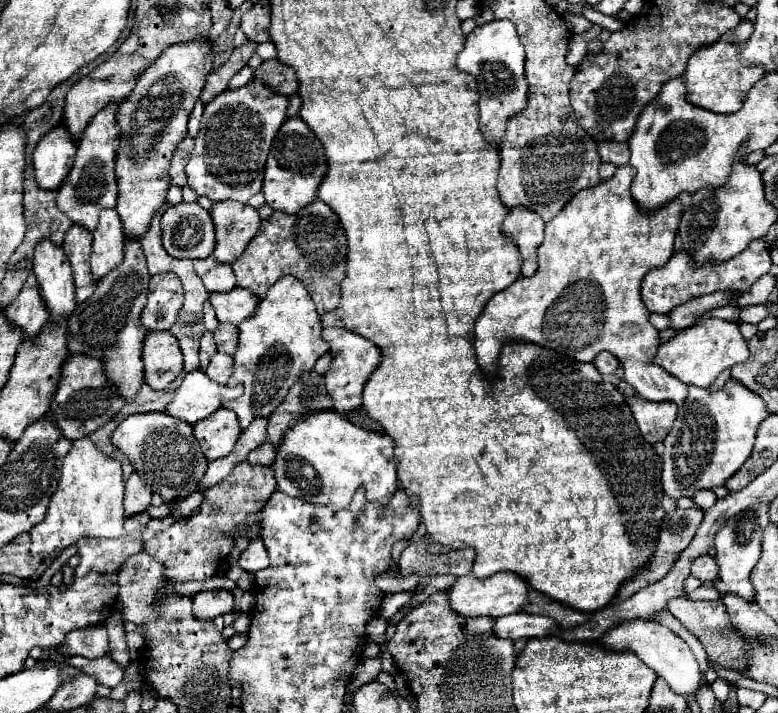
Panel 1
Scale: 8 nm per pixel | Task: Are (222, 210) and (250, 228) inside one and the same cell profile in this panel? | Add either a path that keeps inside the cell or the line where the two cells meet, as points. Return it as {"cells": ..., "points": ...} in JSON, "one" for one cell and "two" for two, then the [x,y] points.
{"cells":"one","points":[[254,222]]}

